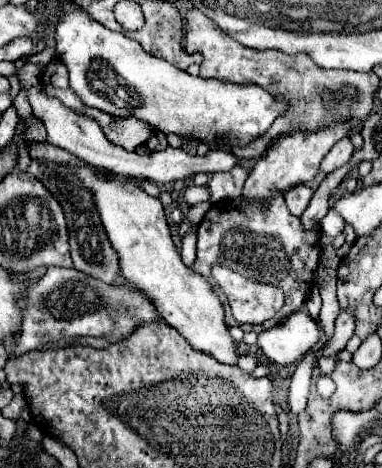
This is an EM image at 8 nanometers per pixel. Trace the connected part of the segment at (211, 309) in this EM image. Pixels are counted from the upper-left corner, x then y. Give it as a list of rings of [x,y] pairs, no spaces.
[[[71,164],[65,166],[71,168],[71,172],[77,174],[79,182],[93,194],[95,208],[101,216],[107,238],[119,256],[119,266],[125,280],[133,286],[139,286],[139,290],[143,290],[143,294],[151,298],[159,316],[169,326],[179,330],[193,348],[209,352],[219,362],[237,364],[235,342],[231,340],[225,326],[223,306],[211,290],[211,284],[181,262],[181,256],[171,240],[163,204],[159,202],[159,198],[149,196],[137,184],[119,180],[115,174],[99,174],[97,168],[89,164],[81,168]]]

